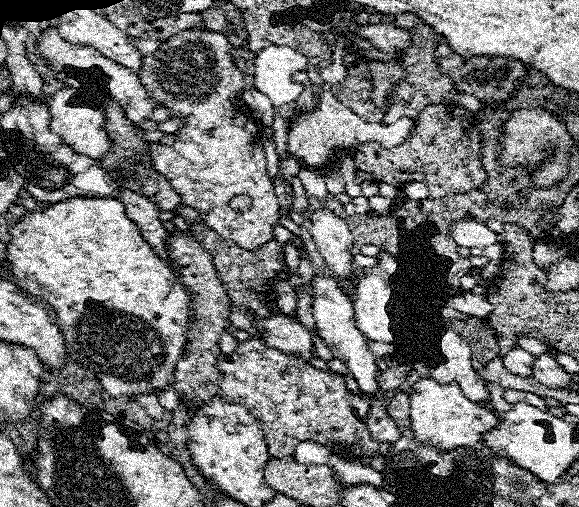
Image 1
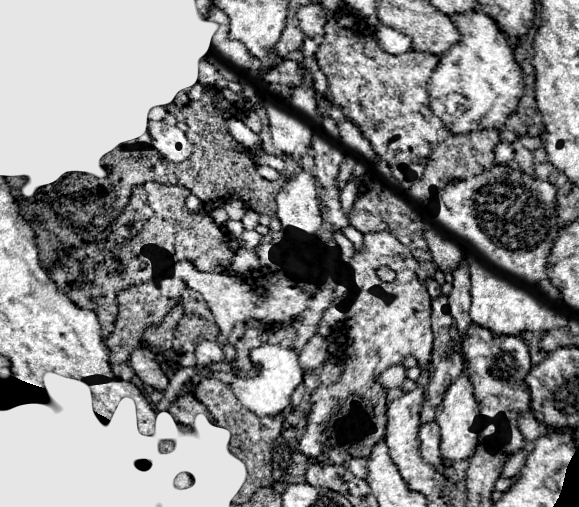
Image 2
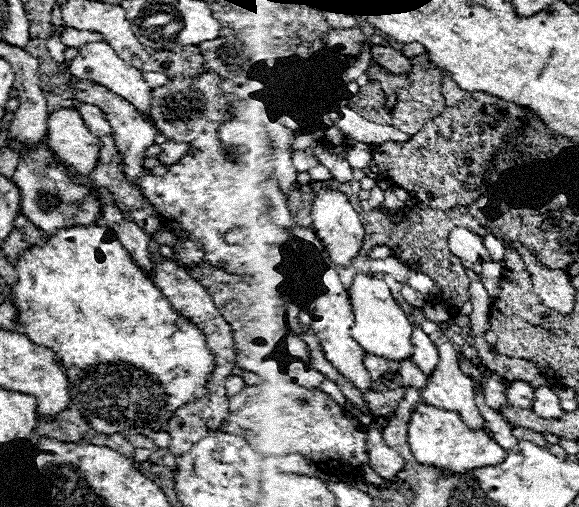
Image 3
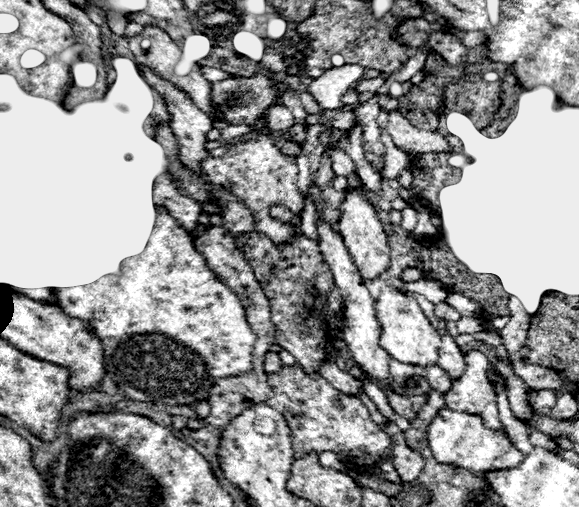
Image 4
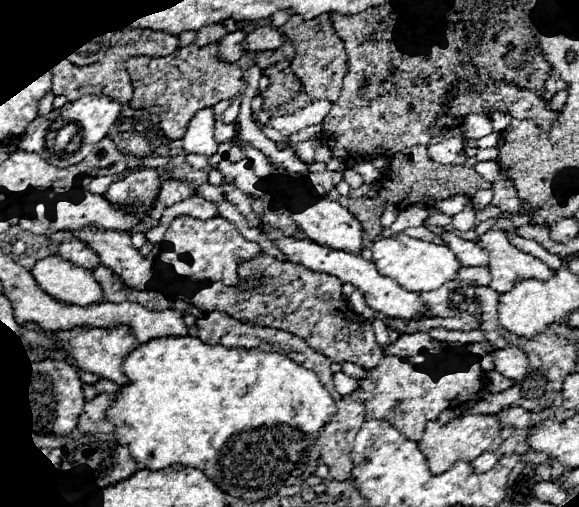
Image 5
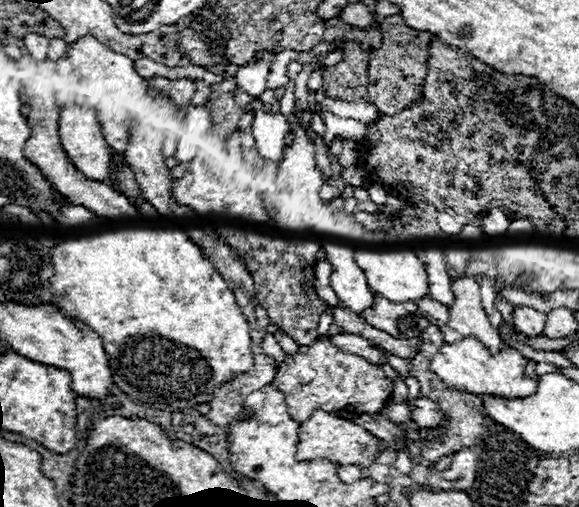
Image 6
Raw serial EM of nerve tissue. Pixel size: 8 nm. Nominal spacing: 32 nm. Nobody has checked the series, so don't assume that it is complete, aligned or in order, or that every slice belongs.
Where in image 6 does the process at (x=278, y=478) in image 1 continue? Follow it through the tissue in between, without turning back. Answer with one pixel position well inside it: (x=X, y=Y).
(x=344, y=441)

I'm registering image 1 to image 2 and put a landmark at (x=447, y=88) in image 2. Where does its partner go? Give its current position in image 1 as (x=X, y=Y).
(x=249, y=433)

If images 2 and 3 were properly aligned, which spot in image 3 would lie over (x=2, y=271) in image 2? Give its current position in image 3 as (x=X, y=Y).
(x=561, y=89)

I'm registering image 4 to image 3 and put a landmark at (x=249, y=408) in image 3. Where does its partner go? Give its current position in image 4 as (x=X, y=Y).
(x=283, y=385)

